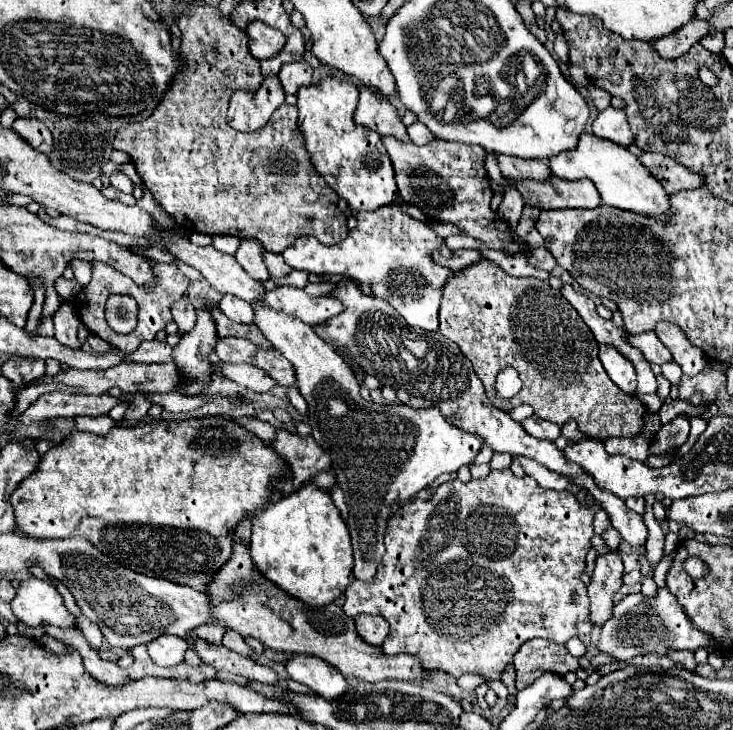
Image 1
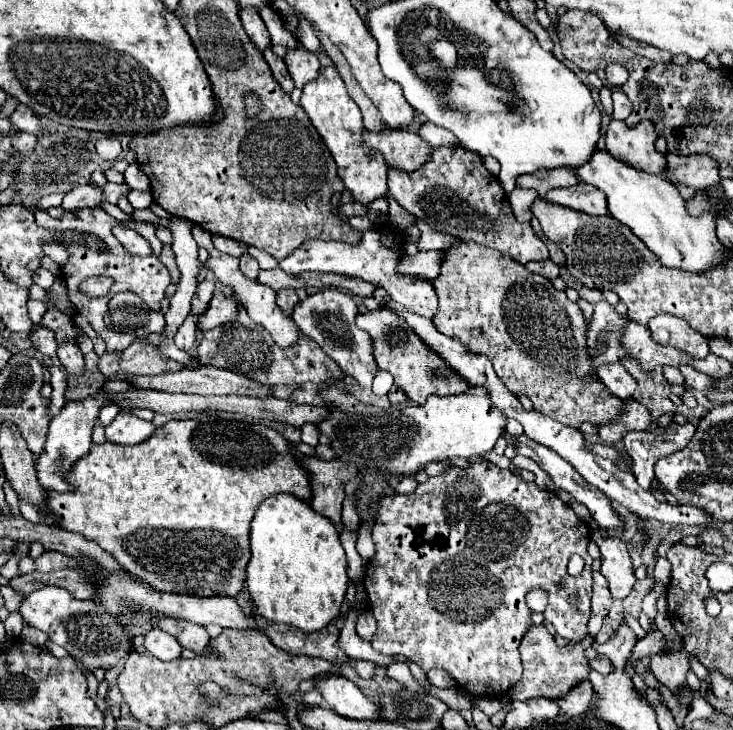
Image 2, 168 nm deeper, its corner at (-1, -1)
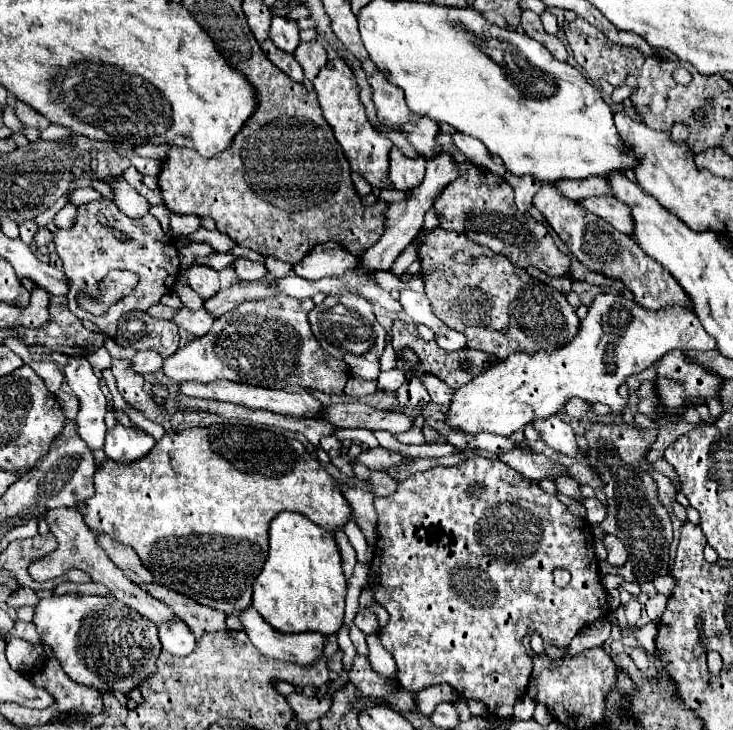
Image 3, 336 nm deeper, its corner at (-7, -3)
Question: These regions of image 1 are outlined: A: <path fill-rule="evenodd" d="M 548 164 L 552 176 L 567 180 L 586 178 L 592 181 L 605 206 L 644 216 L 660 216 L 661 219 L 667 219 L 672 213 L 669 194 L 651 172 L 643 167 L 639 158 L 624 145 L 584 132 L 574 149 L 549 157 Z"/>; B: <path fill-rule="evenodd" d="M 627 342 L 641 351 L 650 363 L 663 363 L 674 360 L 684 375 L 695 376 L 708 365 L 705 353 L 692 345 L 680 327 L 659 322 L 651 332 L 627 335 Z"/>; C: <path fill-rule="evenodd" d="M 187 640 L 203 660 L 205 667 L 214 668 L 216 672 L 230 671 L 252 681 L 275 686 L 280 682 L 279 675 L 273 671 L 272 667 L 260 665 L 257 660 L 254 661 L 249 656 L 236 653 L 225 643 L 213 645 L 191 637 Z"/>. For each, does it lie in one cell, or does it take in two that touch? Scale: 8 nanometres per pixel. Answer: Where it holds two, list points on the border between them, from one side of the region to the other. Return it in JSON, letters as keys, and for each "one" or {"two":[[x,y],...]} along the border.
{"A":"one","B":{"two":[[654,329],[660,342],[674,359]]},"C":"one"}

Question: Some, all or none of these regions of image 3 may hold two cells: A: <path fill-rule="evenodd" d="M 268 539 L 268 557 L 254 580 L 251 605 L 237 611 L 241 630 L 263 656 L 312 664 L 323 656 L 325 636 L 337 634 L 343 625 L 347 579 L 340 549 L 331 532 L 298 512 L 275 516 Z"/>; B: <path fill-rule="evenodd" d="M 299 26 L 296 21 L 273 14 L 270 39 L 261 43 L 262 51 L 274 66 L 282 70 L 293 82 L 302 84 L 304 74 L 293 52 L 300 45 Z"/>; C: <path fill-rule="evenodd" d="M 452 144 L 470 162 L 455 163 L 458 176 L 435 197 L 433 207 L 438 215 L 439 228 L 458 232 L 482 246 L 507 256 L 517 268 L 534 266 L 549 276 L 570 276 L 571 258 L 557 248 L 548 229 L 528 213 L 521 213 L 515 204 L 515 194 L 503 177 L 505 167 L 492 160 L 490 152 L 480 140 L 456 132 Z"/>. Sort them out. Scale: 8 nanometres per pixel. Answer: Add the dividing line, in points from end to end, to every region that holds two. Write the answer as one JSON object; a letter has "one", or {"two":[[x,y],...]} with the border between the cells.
{"A":{"two":[[250,605],[267,623],[279,631],[285,633],[315,631],[324,637]]},"B":{"two":[[271,39],[279,49],[292,54]]},"C":{"two":[[473,164],[486,167],[502,176]]}}

